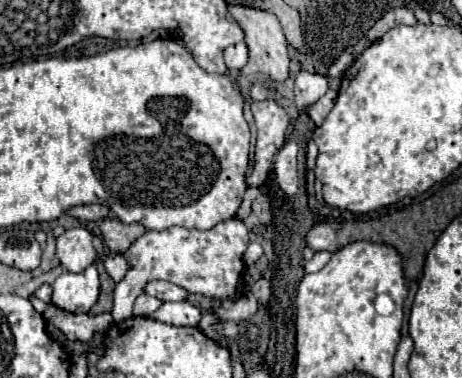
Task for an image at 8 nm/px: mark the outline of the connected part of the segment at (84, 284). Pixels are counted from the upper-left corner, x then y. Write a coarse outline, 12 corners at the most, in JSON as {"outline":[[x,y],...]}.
{"outline":[[94,265],[64,271],[52,285],[52,303],[88,313],[98,301]]}

